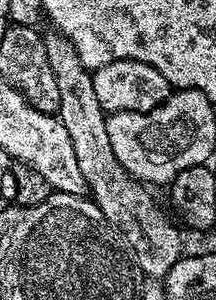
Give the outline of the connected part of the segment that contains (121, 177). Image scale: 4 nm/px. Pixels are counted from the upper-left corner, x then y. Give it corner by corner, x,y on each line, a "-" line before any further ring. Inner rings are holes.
48,31
45,39
49,66
53,66
57,90
61,94
57,115
65,130
69,130
69,138
77,154
77,166
87,182
90,195
101,214
105,214
107,221
119,231
140,270
151,277
166,278
174,264
185,255
183,236
178,226
155,205
154,198
147,193
150,191
130,176
121,162
117,162
117,154
113,154
109,142
108,113
103,111
101,102
97,102
92,69
83,65
74,48
58,31

